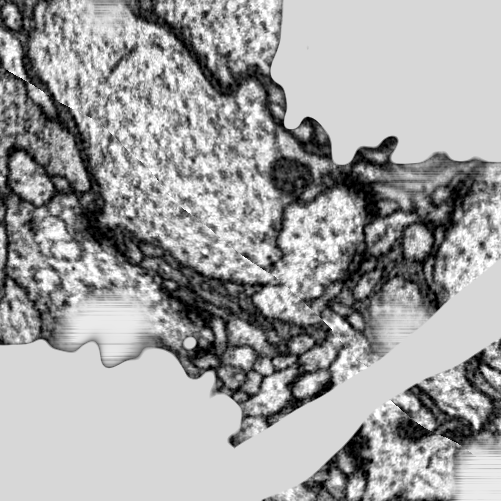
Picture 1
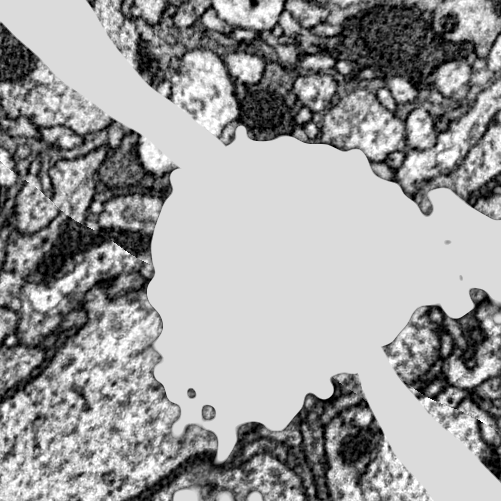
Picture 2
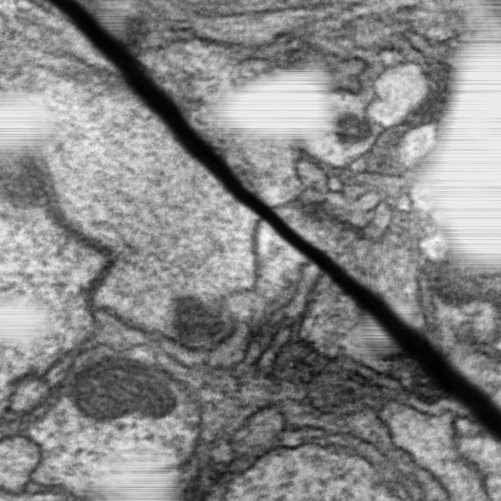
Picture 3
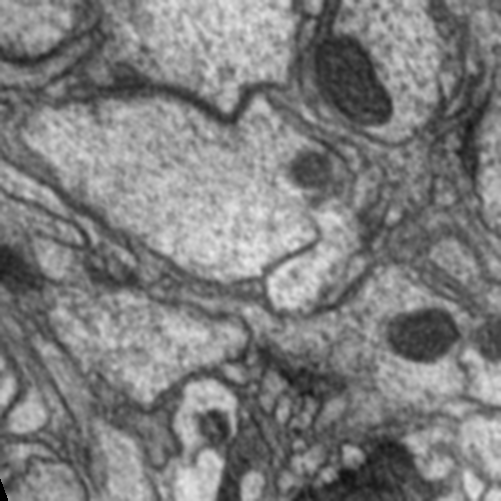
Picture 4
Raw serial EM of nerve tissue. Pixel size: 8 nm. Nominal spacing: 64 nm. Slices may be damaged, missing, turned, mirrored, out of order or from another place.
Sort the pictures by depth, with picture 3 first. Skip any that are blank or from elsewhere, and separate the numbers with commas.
3, 4, 1, 2

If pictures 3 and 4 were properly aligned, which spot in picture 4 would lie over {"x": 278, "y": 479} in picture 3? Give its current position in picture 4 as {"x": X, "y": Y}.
{"x": 500, "y": 176}

